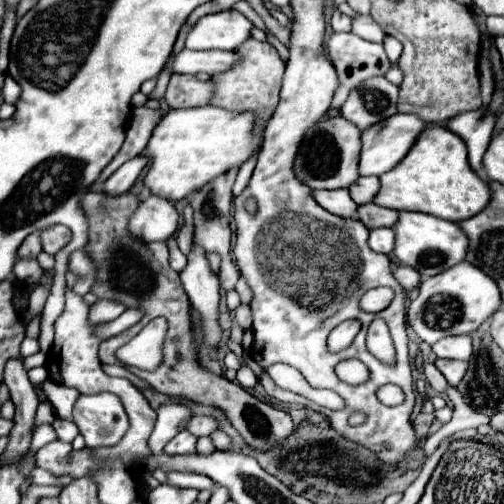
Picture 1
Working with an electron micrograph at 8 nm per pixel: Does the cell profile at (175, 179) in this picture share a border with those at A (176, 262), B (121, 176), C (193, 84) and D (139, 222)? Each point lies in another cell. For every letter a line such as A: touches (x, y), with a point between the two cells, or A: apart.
A: apart
B: touches (145, 157)
C: touches (189, 107)
D: touches (163, 196)

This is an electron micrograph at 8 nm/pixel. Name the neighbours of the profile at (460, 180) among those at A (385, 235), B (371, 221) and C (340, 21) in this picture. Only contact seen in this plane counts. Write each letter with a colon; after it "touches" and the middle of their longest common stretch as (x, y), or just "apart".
A: apart
B: touches (385, 207)
C: apart

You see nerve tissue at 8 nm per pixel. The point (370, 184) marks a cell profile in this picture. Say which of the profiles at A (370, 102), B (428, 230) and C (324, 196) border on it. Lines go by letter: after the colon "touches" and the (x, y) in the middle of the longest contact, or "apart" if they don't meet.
A: apart
B: apart
C: touches (351, 197)

